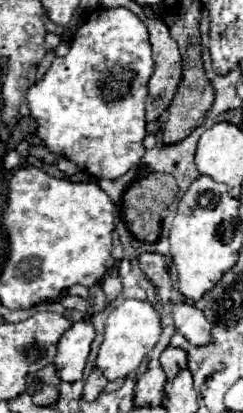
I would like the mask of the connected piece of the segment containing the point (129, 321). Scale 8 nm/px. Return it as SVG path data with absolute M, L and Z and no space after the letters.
M126 299L106 319L104 341L102 341L98 357L96 357L96 367L104 373L104 377L108 381L116 381L116 379L130 375L132 371L138 369L138 365L146 357L146 353L158 343L160 331L162 331L160 315L148 301Z

